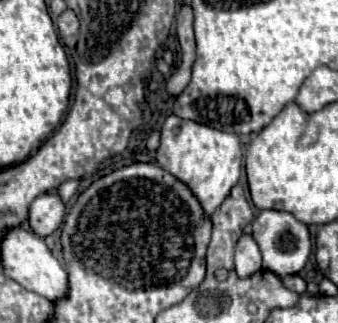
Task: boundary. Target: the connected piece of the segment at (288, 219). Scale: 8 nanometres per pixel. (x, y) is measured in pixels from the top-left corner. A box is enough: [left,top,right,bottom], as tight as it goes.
[252,211,312,277]

